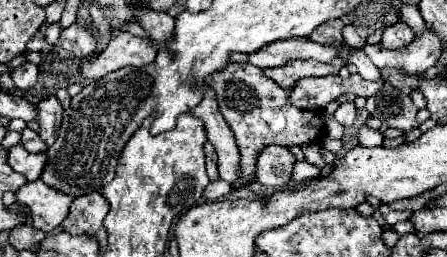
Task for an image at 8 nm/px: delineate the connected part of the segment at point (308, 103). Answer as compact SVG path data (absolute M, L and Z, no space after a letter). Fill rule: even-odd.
M351 74L349 78L341 78L341 76L323 76L323 78L301 78L295 82L295 86L291 88L291 94L289 94L289 102L297 108L303 108L303 110L309 110L309 112L317 112L317 110L323 110L331 100L337 100L341 94L355 94L355 96L373 96L379 88L383 86L383 80L379 84L375 82L367 82L363 80L359 74Z

